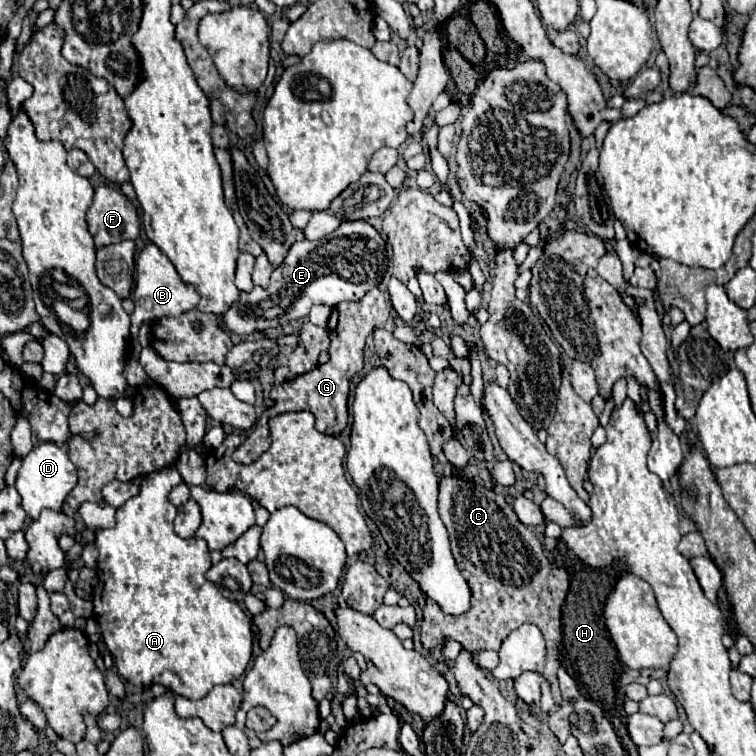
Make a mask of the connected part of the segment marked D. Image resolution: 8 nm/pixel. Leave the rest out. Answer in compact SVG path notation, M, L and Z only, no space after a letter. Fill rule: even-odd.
M39 442L25 458L23 458L23 466L17 474L17 482L15 488L21 496L21 506L27 512L27 516L31 516L33 520L39 518L43 508L61 512L63 510L63 502L67 498L67 494L75 488L77 484L77 470L73 466L73 462L69 460L67 452L57 446L55 442Z

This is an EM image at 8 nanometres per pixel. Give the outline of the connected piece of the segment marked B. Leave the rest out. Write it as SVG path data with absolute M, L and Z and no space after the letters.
M147 244L135 260L135 288L131 298L135 305L130 326L132 338L138 337L141 324L155 322L163 316L181 316L183 312L193 310L199 304L199 292L195 290L195 286L187 286L181 280L171 260L155 244Z

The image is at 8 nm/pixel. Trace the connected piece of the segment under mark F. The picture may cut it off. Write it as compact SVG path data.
M103 184L95 190L93 204L87 210L87 226L95 248L135 240L139 236L137 208L117 186Z

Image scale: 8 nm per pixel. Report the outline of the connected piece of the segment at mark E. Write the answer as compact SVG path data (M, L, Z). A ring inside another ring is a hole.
M365 220L341 222L341 226L323 240L295 242L285 262L273 270L267 288L255 286L251 292L241 292L239 300L227 314L221 314L221 322L227 330L247 336L251 332L263 332L267 328L285 326L291 320L301 320L315 304L337 306L339 302L357 302L375 288L387 270L387 248L381 234ZM247 294L269 296L247 296Z

